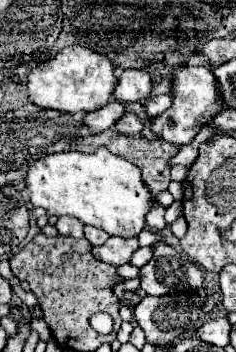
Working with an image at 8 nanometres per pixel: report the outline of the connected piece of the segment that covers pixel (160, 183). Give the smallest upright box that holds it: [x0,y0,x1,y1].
[72,129,178,195]

